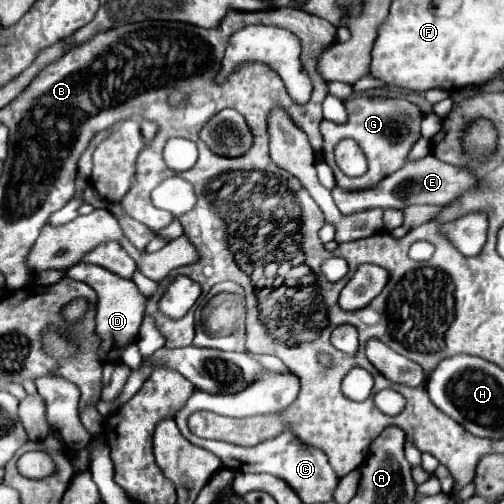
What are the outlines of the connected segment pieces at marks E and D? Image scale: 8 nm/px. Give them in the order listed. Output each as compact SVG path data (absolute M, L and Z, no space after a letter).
M429 153L417 161L407 161L391 177L385 177L375 189L365 189L363 193L347 193L335 187L333 199L343 215L353 215L353 213L375 209L375 207L405 209L409 205L447 205L455 197L463 195L463 191L475 189L475 187L477 187L477 179L471 177L467 169L457 169L453 165L447 165Z
M79 263L73 269L67 271L67 275L71 279L83 281L89 287L93 287L99 295L99 303L97 303L97 333L103 341L101 349L99 349L99 357L103 357L103 361L117 361L123 355L123 349L127 349L127 345L131 345L131 341L137 341L139 337L139 325L145 313L145 303L147 297L139 293L137 285L131 279L123 279L115 273L111 273L105 267L99 265L91 265L91 263Z

